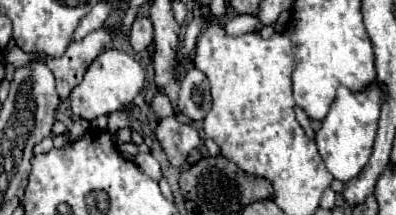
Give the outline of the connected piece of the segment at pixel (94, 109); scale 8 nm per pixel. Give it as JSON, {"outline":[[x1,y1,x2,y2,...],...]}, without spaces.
{"outline":[[107,48,97,56,97,60,87,68,87,74,79,86,73,88,69,100,71,100,71,110,75,116,81,116,85,120,95,120,99,116,109,116,113,112,119,112,127,108,137,94,143,92,147,82,145,70,135,62,127,52]]}

